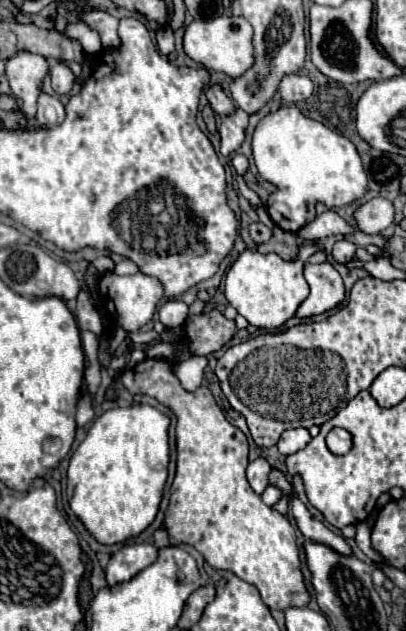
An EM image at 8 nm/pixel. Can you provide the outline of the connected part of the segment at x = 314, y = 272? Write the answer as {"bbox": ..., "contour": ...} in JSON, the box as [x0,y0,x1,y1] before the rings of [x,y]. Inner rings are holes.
{"bbox":[296,262,346,318],"contour":[[[308,262],[304,266],[304,278],[310,284],[310,294],[296,310],[298,318],[310,318],[326,310],[332,310],[346,296],[342,276],[334,270],[330,262],[324,262],[324,264]]]}

